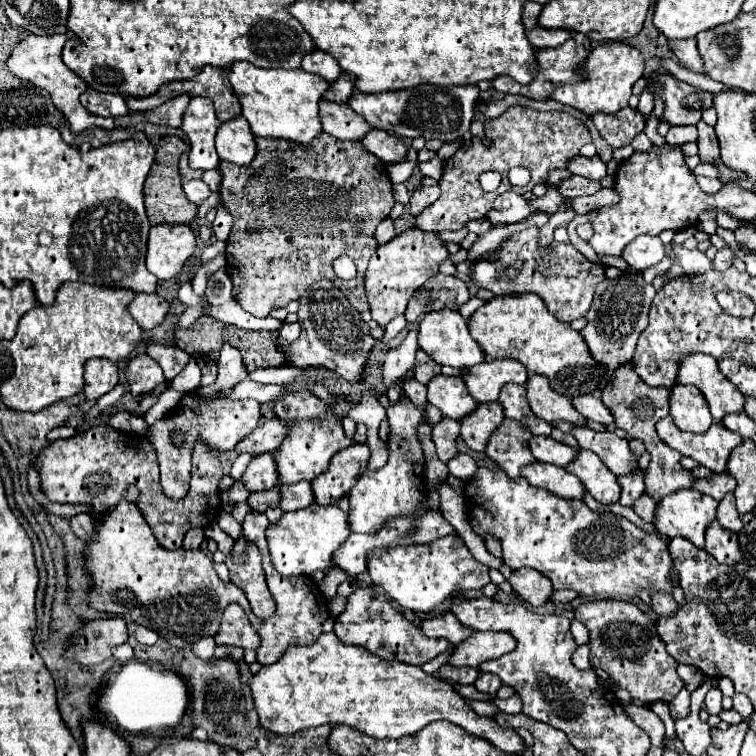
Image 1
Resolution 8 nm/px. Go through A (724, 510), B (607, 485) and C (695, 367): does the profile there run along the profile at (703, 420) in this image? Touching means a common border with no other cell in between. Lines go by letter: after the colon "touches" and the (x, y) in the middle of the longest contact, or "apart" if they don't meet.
A: apart
B: apart
C: touches (703, 396)

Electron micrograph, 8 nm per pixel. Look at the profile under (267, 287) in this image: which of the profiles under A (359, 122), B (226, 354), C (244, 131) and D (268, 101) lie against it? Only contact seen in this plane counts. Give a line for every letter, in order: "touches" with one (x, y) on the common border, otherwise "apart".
A: touches (340, 138)
B: apart
C: touches (243, 165)
D: touches (290, 141)

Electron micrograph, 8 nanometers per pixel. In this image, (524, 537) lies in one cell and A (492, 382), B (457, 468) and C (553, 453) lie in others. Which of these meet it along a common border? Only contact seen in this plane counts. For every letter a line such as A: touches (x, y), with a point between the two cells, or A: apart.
A: apart
B: touches (473, 474)
C: apart

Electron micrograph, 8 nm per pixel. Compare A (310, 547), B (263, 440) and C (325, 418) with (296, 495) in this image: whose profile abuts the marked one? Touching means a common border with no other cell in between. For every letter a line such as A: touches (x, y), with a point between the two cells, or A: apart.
A: touches (299, 509)
B: apart
C: touches (294, 482)

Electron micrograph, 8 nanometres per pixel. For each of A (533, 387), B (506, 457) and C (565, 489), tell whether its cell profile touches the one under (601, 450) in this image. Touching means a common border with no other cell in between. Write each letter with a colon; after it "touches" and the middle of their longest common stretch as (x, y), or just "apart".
A: touches (570, 423)
B: apart
C: apart

